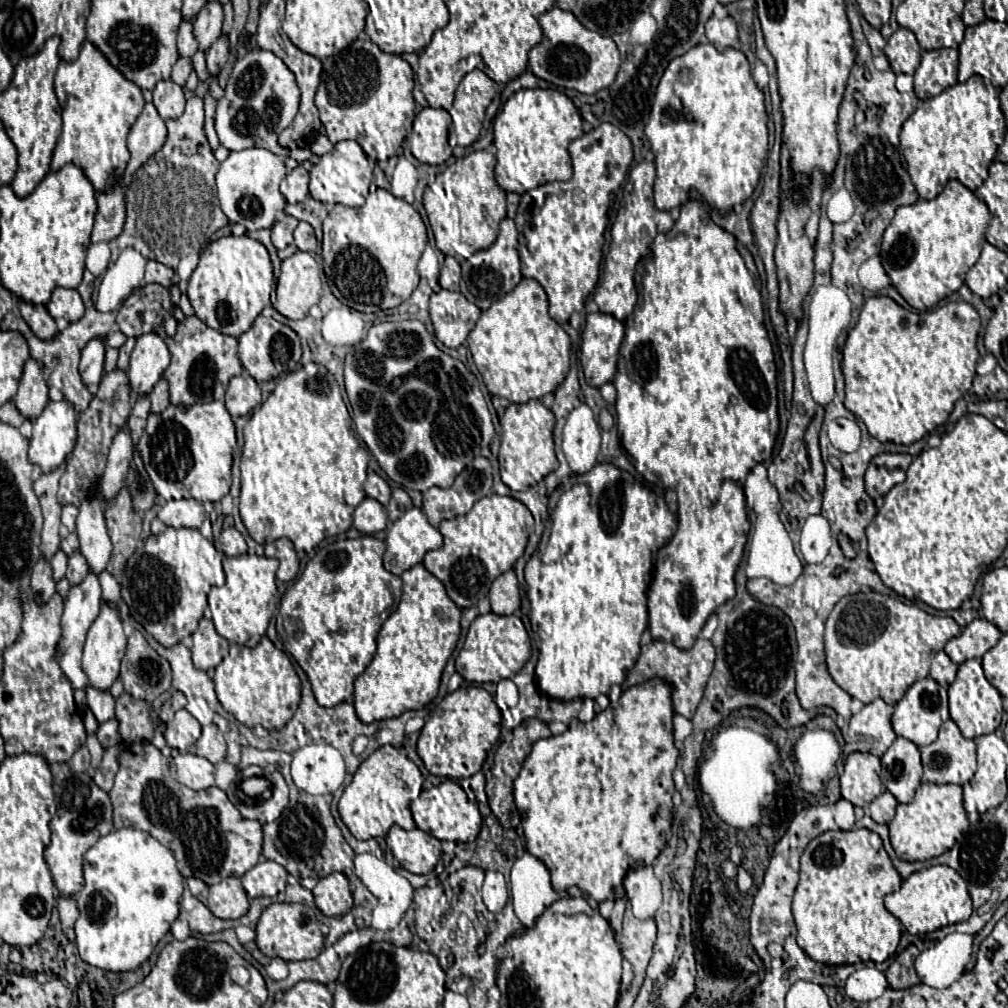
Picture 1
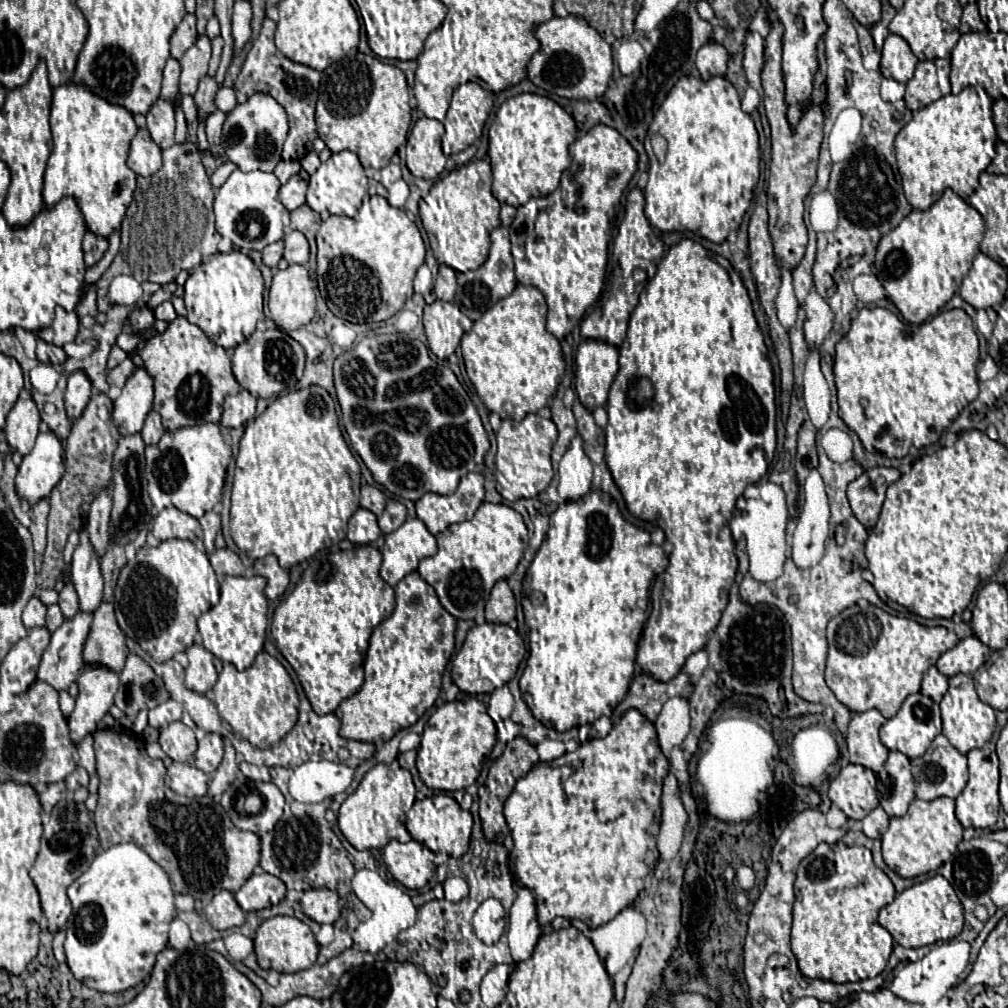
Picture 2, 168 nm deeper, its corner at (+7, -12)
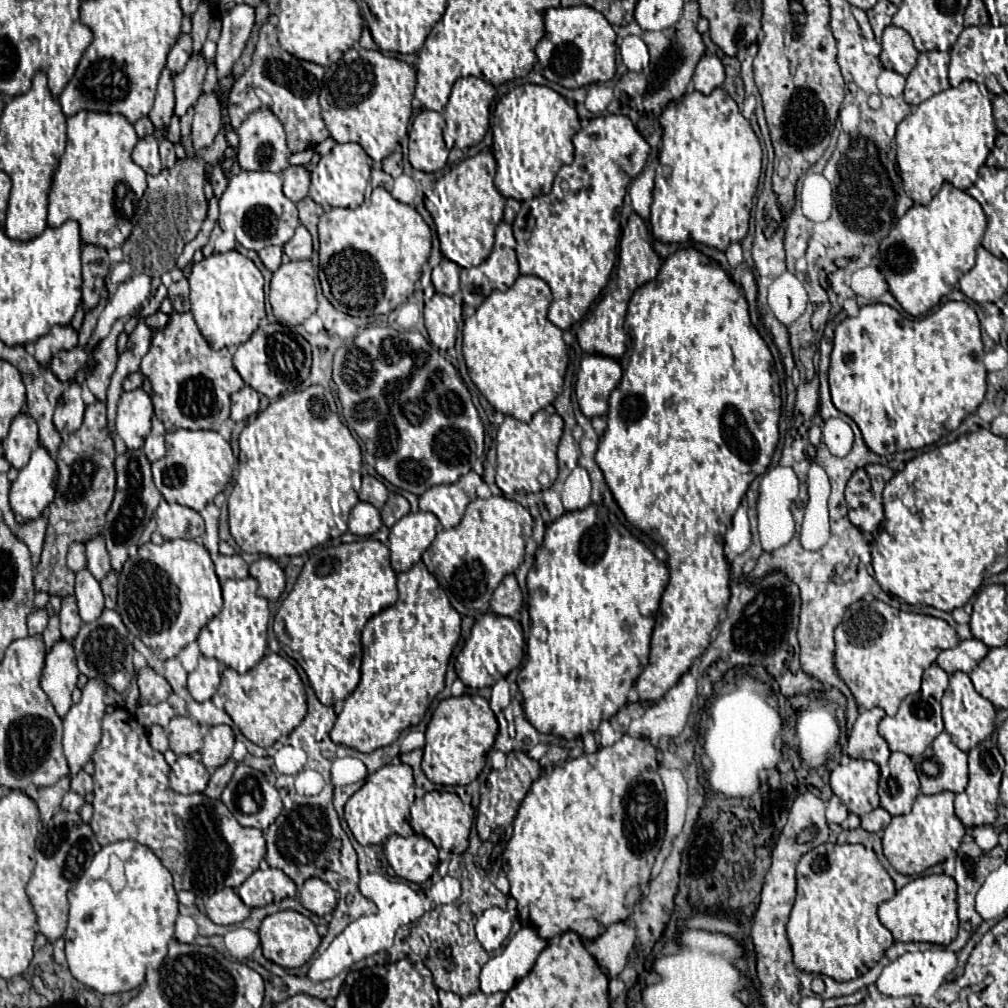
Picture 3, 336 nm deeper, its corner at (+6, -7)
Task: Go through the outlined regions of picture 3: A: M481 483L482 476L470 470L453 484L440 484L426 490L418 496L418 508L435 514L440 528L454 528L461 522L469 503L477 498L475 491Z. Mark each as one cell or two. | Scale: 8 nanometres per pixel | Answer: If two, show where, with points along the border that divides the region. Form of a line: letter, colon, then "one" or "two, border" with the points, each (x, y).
A: one

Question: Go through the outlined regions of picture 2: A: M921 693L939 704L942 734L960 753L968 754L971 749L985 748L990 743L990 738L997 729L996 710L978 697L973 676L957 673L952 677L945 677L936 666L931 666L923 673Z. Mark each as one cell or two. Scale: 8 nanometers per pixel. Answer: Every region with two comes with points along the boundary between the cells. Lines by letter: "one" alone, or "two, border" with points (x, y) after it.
A: two, border (949, 677), (947, 689), (938, 703)

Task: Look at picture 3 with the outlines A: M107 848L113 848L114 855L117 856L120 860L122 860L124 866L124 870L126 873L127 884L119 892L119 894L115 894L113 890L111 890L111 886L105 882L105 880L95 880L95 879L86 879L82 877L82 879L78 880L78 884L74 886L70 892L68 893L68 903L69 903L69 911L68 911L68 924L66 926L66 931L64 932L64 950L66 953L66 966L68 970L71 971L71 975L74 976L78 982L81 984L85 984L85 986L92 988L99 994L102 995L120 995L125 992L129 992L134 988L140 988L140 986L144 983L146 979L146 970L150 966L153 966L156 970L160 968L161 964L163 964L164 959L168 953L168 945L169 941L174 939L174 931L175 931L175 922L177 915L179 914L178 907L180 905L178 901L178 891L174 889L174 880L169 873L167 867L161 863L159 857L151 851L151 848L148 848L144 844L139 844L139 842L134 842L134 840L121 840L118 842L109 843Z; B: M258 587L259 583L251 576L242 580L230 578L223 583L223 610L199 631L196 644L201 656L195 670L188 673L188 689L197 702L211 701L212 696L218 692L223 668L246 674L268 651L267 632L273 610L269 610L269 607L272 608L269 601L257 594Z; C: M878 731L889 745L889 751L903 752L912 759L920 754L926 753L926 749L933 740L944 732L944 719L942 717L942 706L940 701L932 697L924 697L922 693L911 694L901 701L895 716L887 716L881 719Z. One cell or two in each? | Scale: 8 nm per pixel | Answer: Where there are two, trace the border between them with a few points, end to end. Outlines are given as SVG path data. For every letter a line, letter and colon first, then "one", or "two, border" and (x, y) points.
A: one
B: two, border (201, 655), (213, 657), (222, 668)
C: one

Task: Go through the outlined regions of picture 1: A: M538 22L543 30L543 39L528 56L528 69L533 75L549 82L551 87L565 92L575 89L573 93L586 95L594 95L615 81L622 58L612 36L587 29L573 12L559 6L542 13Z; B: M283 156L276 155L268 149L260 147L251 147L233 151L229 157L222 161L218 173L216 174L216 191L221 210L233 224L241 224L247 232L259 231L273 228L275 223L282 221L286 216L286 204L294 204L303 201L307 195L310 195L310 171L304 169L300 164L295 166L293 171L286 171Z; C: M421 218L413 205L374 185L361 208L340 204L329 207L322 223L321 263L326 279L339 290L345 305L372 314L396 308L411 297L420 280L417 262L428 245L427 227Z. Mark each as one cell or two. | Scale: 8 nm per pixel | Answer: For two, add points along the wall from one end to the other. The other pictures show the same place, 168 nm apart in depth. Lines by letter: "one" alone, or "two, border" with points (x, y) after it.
A: one
B: two, border (288, 172), (279, 184), (279, 190), (288, 203)
C: one

